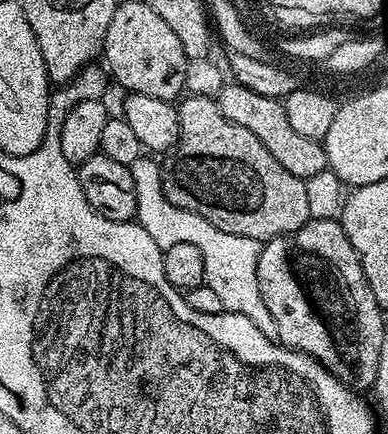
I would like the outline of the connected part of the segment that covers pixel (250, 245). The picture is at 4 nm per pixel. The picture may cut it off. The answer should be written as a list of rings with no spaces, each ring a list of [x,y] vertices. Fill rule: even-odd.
[[[144,156],[130,167],[137,188],[139,225],[145,228],[145,232],[149,232],[149,236],[153,236],[153,240],[157,240],[163,251],[175,244],[194,244],[201,249],[201,256],[205,256],[204,281],[221,298],[224,309],[228,313],[245,315],[253,320],[254,326],[259,328],[266,338],[278,341],[277,322],[270,315],[260,291],[259,258],[262,243],[251,237],[223,232],[199,213],[173,205],[163,191],[165,179],[163,168],[156,162],[158,162],[156,159]]]

